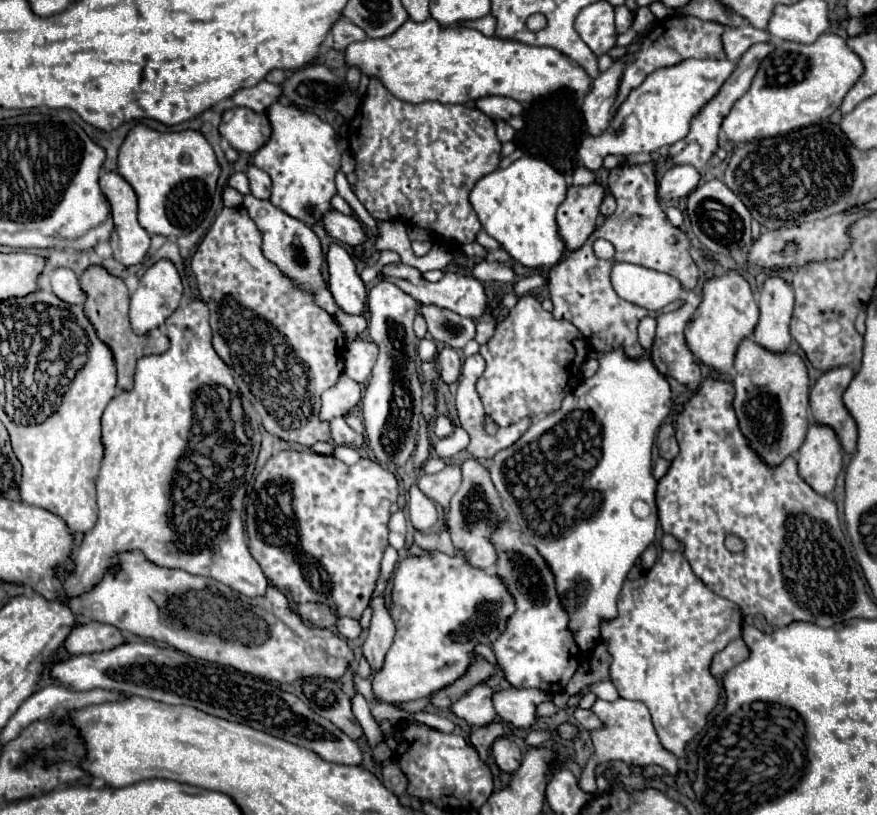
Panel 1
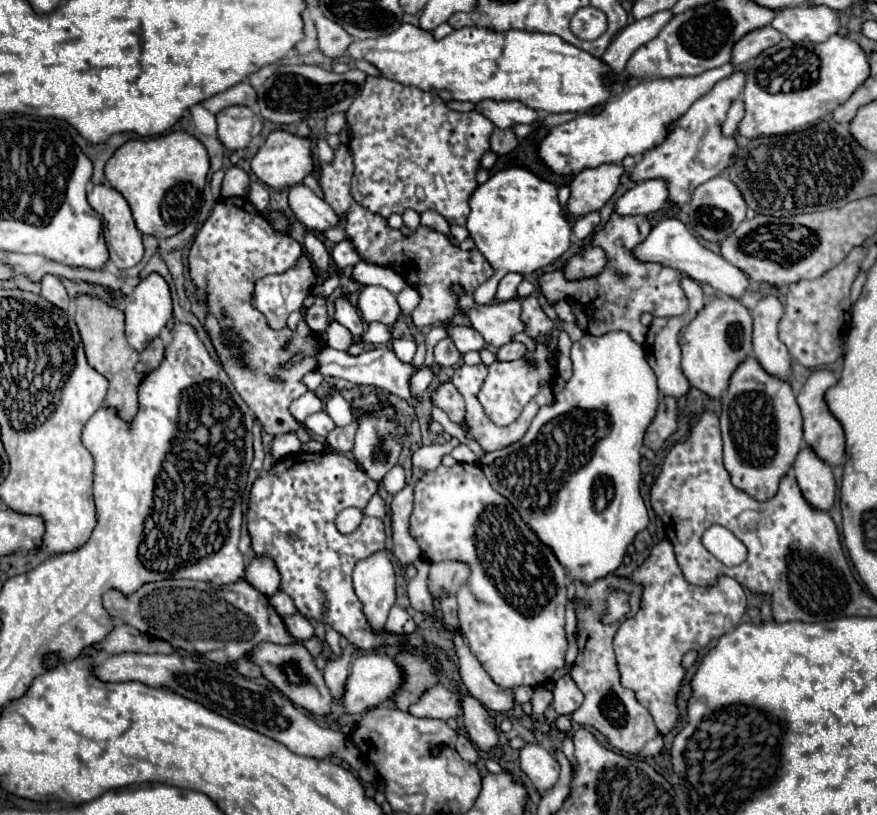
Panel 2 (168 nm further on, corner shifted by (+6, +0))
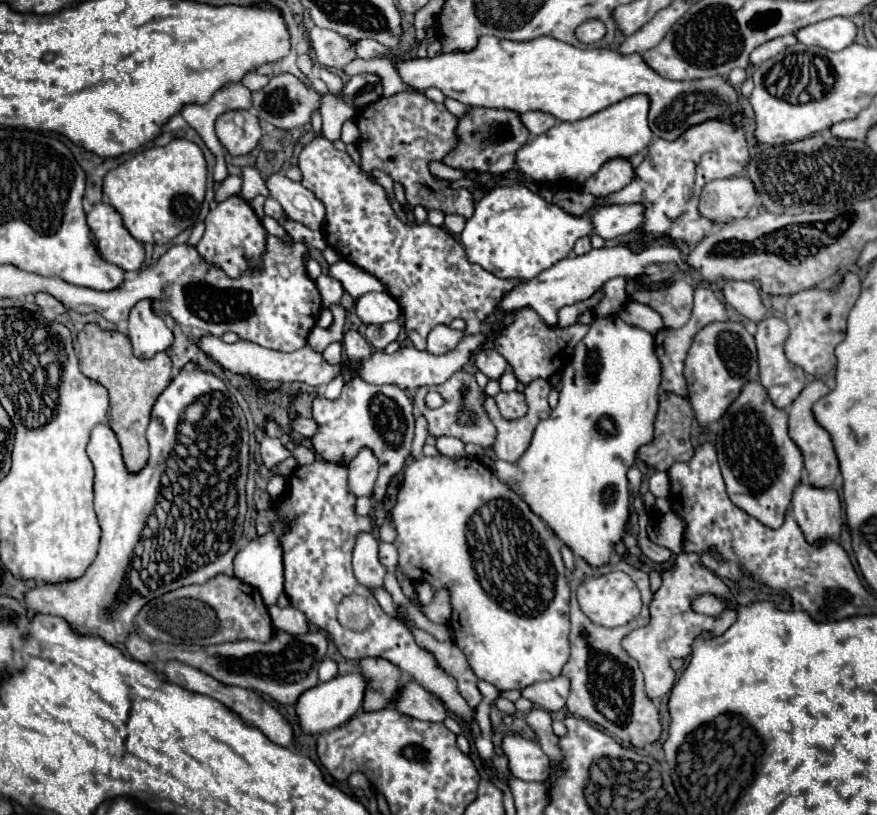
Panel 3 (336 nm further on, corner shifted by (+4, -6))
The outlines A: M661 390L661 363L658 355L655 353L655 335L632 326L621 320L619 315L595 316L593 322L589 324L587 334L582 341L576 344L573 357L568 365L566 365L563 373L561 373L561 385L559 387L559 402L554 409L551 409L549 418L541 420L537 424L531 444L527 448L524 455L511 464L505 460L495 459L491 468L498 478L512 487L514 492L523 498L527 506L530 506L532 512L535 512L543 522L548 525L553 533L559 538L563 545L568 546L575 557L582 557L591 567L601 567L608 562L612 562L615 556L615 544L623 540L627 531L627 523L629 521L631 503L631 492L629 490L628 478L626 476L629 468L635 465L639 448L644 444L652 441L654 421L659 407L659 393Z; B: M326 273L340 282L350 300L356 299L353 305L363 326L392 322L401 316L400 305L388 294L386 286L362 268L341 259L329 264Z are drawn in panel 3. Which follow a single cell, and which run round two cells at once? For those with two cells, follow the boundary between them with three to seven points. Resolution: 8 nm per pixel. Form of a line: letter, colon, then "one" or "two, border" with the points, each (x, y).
A: one
B: two, border (385, 291), (368, 291), (356, 299)

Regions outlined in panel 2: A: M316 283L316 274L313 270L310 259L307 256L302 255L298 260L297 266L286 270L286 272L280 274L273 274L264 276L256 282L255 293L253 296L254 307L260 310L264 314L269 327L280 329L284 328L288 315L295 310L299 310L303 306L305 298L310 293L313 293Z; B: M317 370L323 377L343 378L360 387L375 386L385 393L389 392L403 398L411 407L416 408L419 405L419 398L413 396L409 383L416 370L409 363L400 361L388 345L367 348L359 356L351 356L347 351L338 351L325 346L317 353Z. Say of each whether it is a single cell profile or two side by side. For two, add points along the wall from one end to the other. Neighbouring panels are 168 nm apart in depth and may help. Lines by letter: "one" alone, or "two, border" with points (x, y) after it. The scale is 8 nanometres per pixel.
A: one
B: one

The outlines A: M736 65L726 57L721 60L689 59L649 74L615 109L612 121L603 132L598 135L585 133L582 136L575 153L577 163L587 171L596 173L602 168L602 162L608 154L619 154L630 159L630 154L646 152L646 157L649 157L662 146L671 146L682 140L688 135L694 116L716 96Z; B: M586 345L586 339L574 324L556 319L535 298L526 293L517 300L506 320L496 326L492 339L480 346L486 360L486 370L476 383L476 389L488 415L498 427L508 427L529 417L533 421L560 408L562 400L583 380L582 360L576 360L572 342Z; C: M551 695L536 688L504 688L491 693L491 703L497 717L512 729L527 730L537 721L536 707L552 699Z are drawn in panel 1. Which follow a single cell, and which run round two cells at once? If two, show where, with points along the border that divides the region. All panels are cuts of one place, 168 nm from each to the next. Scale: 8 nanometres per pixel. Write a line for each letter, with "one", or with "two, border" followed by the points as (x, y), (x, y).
A: one
B: one
C: one

